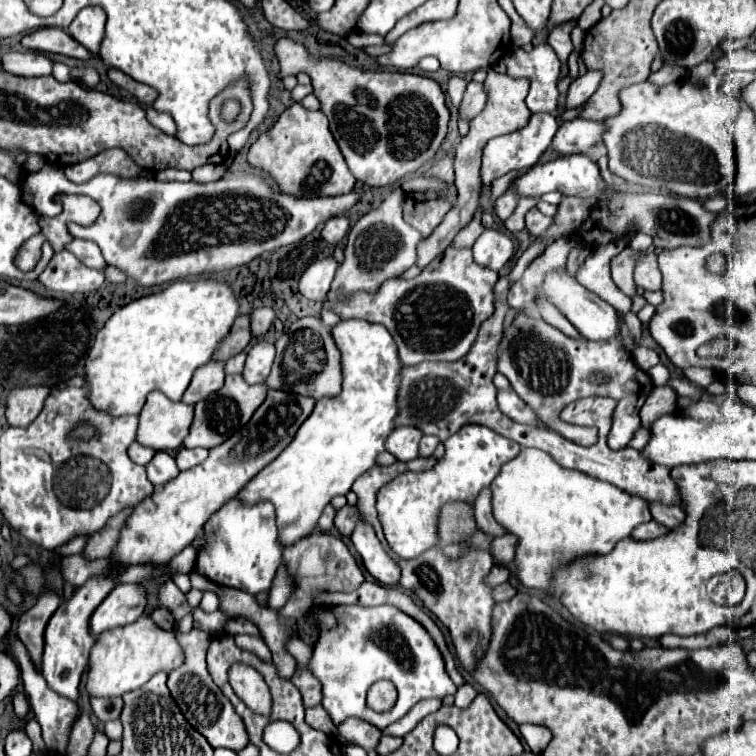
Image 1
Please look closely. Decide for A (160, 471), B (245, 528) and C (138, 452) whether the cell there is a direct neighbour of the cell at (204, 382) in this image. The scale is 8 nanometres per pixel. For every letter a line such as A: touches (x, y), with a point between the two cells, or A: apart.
A: apart
B: apart
C: apart

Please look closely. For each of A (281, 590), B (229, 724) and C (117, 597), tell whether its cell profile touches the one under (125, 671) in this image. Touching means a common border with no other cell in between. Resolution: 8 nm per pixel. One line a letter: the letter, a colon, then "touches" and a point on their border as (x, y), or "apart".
A: apart
B: touches (181, 649)
C: touches (119, 626)

